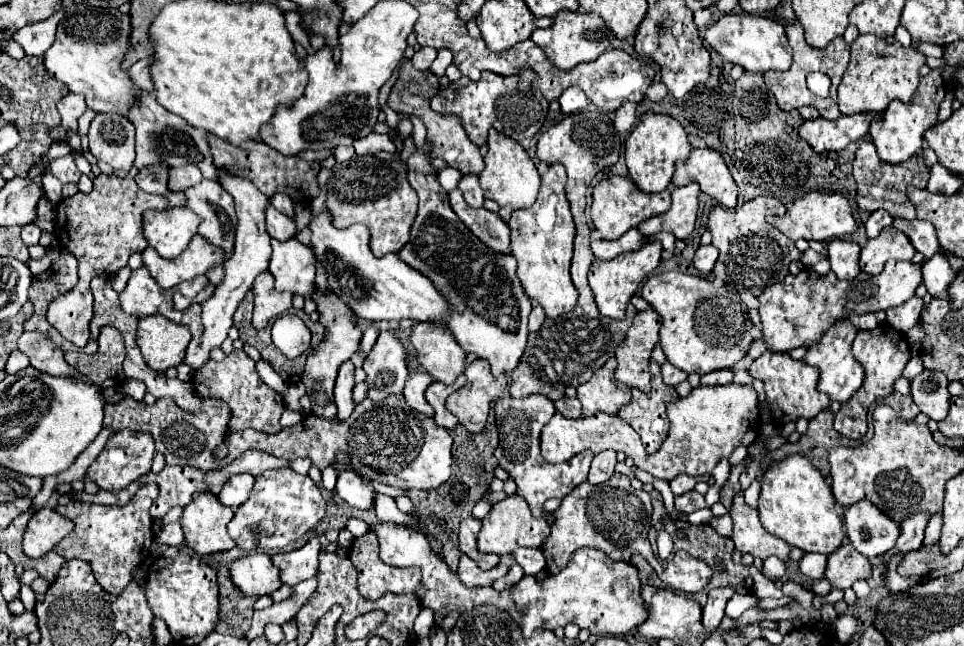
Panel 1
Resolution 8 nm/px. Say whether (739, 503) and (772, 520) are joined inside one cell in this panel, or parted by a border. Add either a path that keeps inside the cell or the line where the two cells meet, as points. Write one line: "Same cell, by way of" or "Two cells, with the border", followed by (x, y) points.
Two cells, with the border (756, 506), (764, 529), (768, 533), (772, 533), (772, 535), (776, 535), (781, 540), (786, 541), (786, 543), (793, 545), (793, 547)

